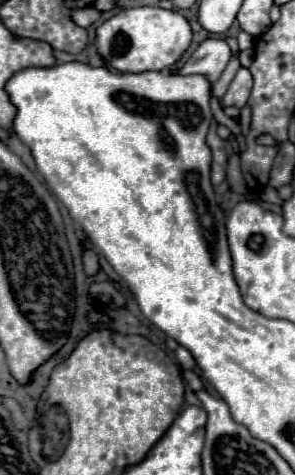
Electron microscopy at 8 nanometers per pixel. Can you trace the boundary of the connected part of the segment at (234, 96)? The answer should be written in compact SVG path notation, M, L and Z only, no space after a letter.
M239 68L239 72L235 74L233 82L229 84L227 94L223 96L221 104L223 106L235 106L235 108L243 108L247 104L247 98L251 94L251 86L253 86L253 76L247 68Z

